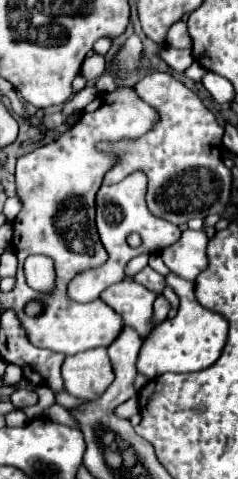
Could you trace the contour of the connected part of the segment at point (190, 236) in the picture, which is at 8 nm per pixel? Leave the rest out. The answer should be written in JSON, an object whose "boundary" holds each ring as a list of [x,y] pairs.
{"boundary":[[[183,231],[181,239],[163,249],[161,257],[165,265],[181,279],[195,281],[197,275],[207,267],[207,235],[205,231]]]}

